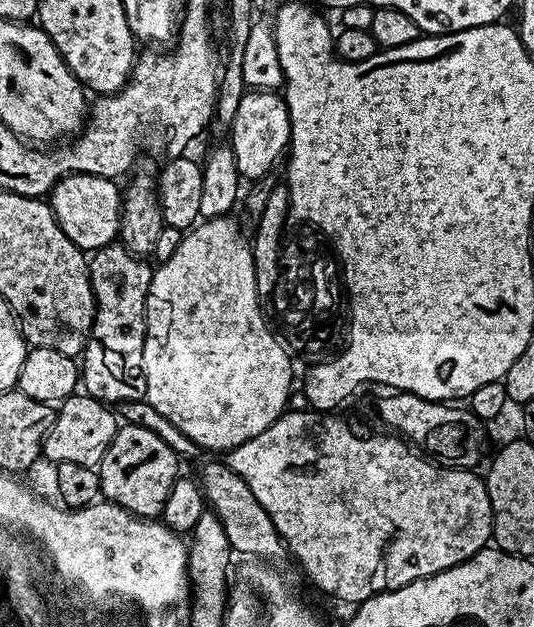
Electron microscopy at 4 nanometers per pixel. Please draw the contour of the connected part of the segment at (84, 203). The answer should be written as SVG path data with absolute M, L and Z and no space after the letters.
M68 174L57 181L49 194L51 212L61 225L65 237L85 253L94 253L101 247L116 242L120 234L121 187L114 179L103 176Z

